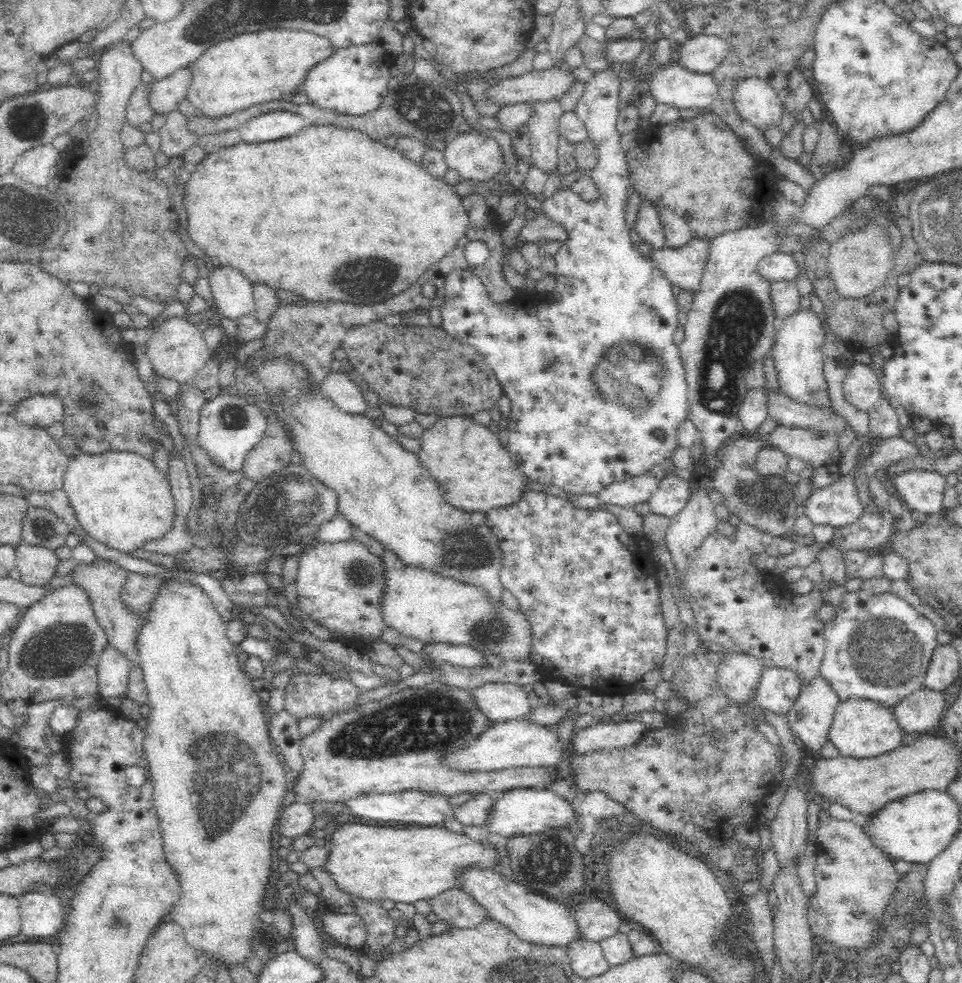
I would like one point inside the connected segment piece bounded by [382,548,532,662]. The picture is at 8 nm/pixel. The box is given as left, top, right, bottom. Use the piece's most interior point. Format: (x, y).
(421, 605)

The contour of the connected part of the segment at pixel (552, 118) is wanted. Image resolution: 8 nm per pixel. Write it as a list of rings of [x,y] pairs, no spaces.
[[[559,101],[537,102],[534,104],[534,116],[530,126],[532,166],[542,170],[546,175],[557,174],[558,138],[555,125],[564,112]]]

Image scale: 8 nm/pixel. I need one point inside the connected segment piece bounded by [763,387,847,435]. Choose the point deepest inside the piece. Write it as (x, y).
(784, 411)

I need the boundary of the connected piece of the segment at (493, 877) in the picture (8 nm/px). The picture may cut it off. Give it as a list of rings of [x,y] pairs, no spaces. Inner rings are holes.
[[[468,869],[463,874],[461,883],[461,889],[469,892],[475,898],[475,901],[488,911],[490,919],[507,926],[520,940],[542,946],[567,947],[570,943],[583,938],[582,930],[576,922],[574,913],[568,909],[569,901],[528,892],[527,887],[513,878],[494,871],[494,869]]]

